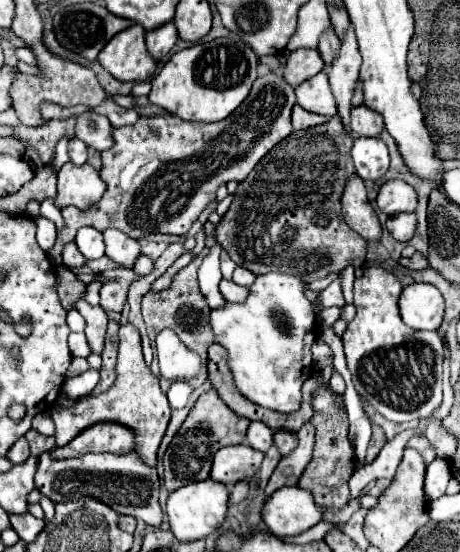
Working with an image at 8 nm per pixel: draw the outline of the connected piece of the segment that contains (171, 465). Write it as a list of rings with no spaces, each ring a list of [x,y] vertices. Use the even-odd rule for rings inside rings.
[[[215,391],[203,393],[193,409],[189,411],[187,419],[183,421],[181,429],[177,431],[175,439],[169,443],[165,455],[163,455],[163,479],[165,479],[165,489],[175,491],[187,483],[195,481],[205,481],[209,479],[211,473],[211,463],[213,463],[213,453],[217,453],[221,447],[227,445],[239,445],[245,441],[245,433],[251,421],[235,415],[221,399],[215,395]]]

